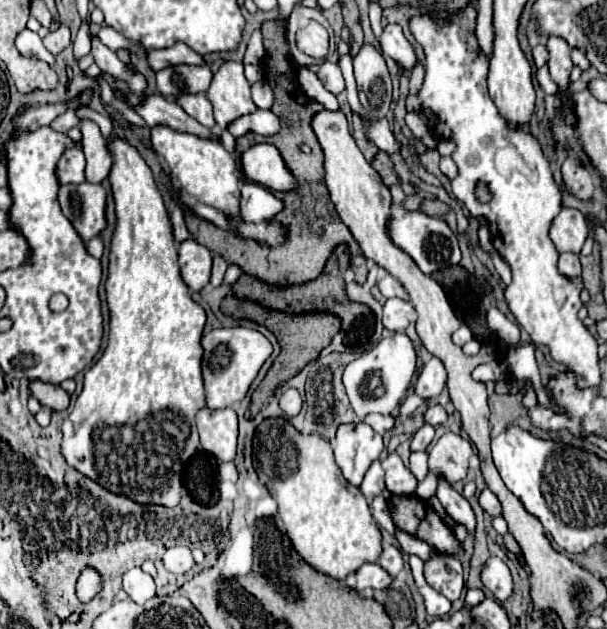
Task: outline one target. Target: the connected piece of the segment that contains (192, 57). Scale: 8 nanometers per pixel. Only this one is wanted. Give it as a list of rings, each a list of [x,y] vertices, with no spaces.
[[[177,42],[175,46],[169,48],[159,48],[159,50],[147,50],[147,62],[151,70],[163,70],[167,66],[177,66],[177,64],[203,64],[205,60],[201,54],[193,52],[187,44]]]

